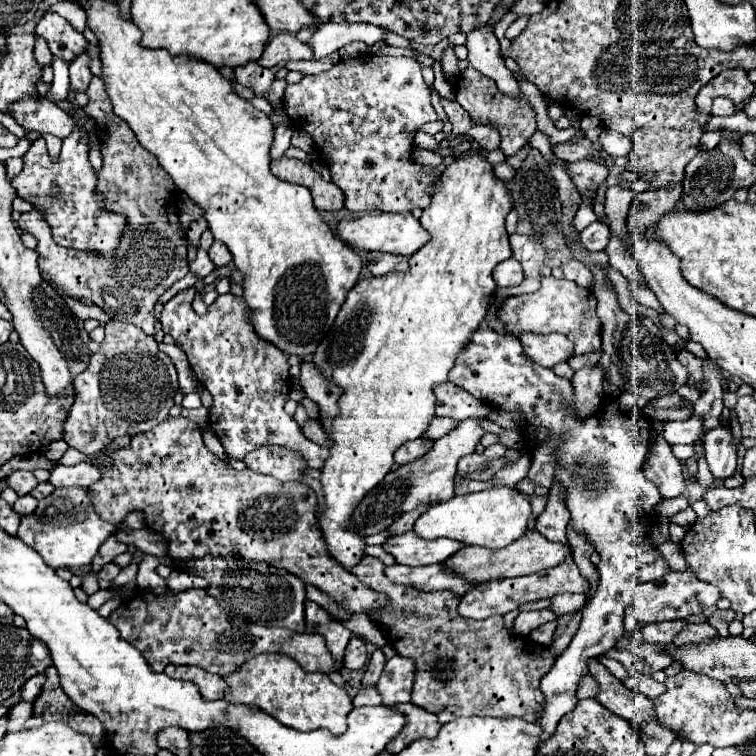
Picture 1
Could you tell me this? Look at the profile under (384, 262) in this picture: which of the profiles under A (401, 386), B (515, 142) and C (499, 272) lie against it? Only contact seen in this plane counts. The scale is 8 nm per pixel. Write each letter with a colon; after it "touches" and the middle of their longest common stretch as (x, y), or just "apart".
A: touches (394, 271)
B: apart
C: apart

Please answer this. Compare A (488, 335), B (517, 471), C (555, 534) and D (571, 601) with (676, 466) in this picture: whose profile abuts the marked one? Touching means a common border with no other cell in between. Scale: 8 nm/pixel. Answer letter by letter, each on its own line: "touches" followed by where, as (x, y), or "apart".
A: touches (644, 465)
B: apart
C: apart
D: apart

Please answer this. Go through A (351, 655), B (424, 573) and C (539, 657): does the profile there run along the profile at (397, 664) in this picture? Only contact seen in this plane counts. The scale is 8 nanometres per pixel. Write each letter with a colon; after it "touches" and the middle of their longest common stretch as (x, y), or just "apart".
A: apart
B: apart
C: touches (414, 673)

